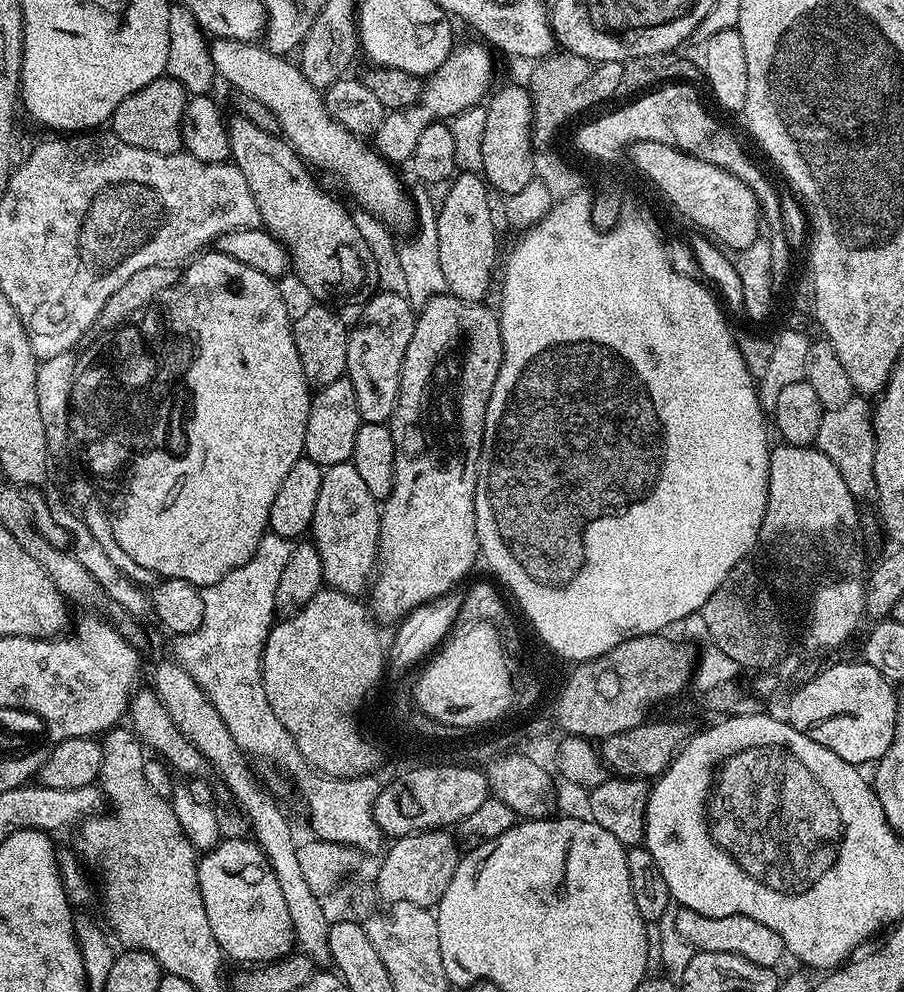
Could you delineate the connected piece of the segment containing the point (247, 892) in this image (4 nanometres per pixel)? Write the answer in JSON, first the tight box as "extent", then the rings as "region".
{"extent":[198,839,294,966],"region":[[[221,839],[215,848],[199,857],[198,886],[210,931],[229,961],[241,960],[244,966],[261,966],[282,960],[294,948],[289,911],[282,889],[259,844],[251,839]]]}

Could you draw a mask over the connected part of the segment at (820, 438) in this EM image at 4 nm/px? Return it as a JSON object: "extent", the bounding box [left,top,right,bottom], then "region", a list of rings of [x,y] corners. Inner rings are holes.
{"extent":[815,394,876,501],"region":[[[854,394],[849,402],[836,410],[825,409],[822,423],[818,428],[815,447],[830,458],[830,462],[838,467],[838,472],[846,481],[846,486],[858,500],[873,501],[876,497],[874,482],[874,434],[869,401]]]}

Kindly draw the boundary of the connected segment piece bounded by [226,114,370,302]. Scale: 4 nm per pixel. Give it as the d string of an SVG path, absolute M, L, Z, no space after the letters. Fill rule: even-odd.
M242 114L228 116L228 141L230 142L230 160L246 178L246 186L250 186L250 194L254 194L254 202L260 211L260 223L267 228L275 240L279 240L288 252L291 271L296 271L300 284L316 296L317 301L332 302L335 296L348 296L356 292L364 284L364 279L370 276L370 257L366 242L353 220L353 213L344 209L338 201L327 196L318 185L312 181L309 165L301 160L300 155L292 149L287 140L277 133L258 130L250 118Z

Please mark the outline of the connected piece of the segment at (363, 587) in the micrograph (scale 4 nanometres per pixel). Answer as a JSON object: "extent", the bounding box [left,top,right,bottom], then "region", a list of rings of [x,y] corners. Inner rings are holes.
{"extent":[310,464,381,597],"region":[[[335,464],[323,469],[322,490],[318,490],[318,506],[314,506],[314,518],[310,529],[311,543],[318,550],[318,558],[322,558],[322,574],[327,587],[336,588],[347,596],[363,597],[369,591],[378,563],[380,551],[380,510],[381,505],[370,494],[366,482],[354,470],[354,466]]]}

